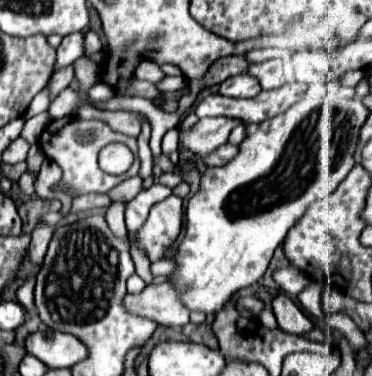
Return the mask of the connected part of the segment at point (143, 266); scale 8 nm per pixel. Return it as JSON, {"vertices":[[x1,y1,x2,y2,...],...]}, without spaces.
{"vertices":[[132,245,130,253,132,253,134,265,136,265,136,273,138,273,146,283,152,283,152,275,150,275,150,261,148,261,148,257,146,257,146,251,142,251,138,245]]}

